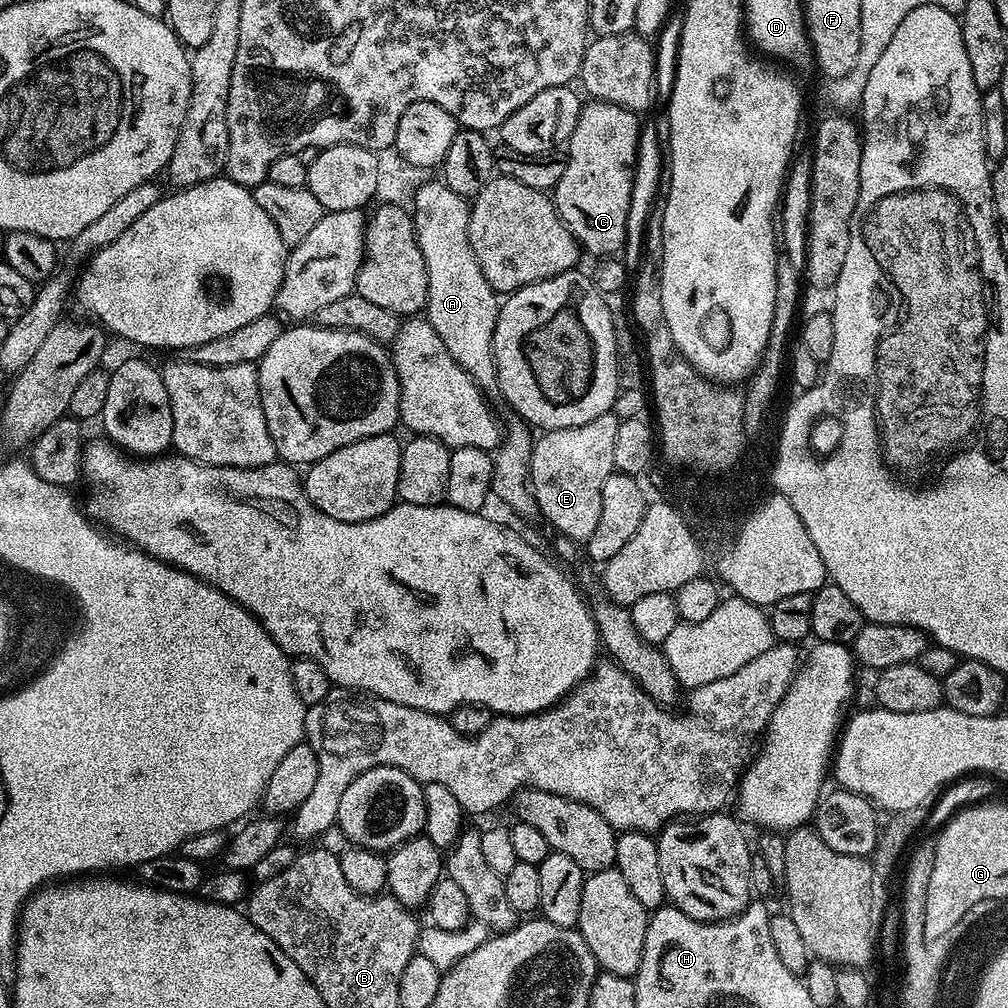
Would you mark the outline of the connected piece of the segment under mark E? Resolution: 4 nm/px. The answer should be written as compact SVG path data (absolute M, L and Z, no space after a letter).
M611 411L582 426L553 428L532 445L530 483L539 515L545 516L561 536L587 542L602 515L602 486L614 471L614 438L620 419Z

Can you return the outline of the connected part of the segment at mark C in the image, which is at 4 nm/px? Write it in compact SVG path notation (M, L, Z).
M592 100L580 109L578 126L566 145L566 163L562 178L554 189L556 213L585 253L593 258L607 258L619 253L627 238L627 211L630 210L632 177L636 168L636 148L639 145L641 121L637 113L604 100Z

